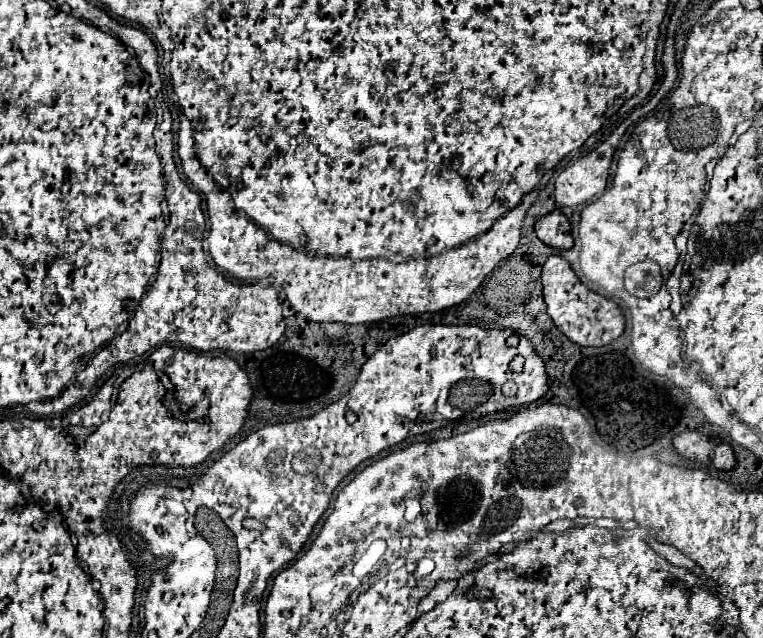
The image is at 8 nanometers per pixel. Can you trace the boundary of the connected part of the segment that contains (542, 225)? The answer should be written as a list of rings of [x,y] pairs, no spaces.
[[[559,209],[541,217],[535,223],[535,233],[549,247],[555,247],[555,249],[571,249],[573,247],[571,223]]]

